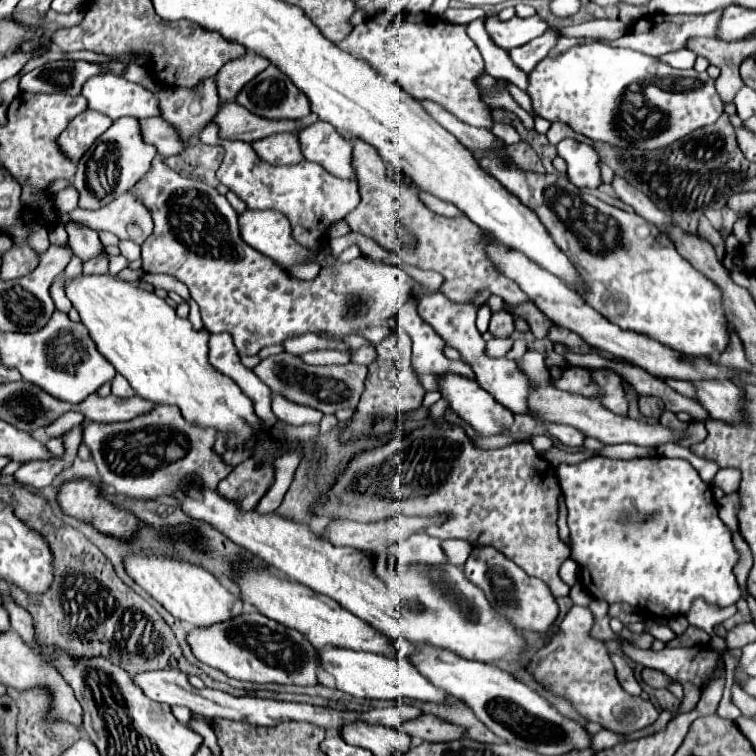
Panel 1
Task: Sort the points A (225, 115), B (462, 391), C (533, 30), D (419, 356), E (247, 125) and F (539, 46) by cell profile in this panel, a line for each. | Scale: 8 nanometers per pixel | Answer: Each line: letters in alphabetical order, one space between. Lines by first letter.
A E
B
C
D
F

